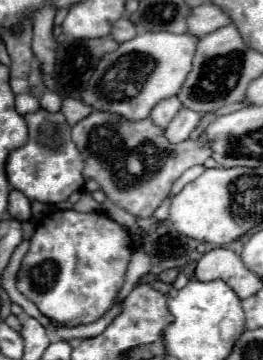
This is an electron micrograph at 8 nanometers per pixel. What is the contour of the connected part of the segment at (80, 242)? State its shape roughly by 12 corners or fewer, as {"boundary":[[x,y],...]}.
{"boundary":[[52,211],[16,285],[48,319],[114,305],[130,233],[106,213]]}

